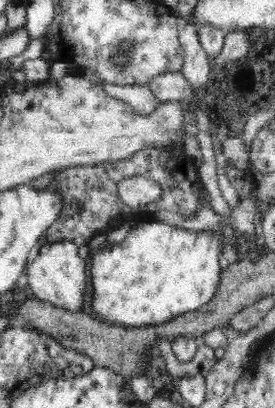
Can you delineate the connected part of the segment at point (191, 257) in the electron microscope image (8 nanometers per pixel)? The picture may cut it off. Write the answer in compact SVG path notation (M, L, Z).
M151 220L143 223L139 223L136 227L132 227L132 230L126 234L126 238L118 244L107 244L102 250L91 254L89 260L91 261L90 273L92 282L92 300L90 306L92 306L92 312L96 314L96 318L100 318L108 323L120 323L122 326L128 327L140 327L144 325L155 325L158 323L168 322L175 316L182 313L198 310L204 305L210 302L216 290L218 290L220 284L220 276L225 267L225 263L220 263L220 256L224 252L224 248L229 246L228 236L221 230L186 230L186 228L180 228L180 226L170 226L164 222L158 220Z

